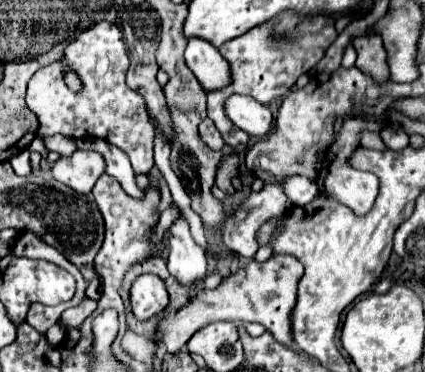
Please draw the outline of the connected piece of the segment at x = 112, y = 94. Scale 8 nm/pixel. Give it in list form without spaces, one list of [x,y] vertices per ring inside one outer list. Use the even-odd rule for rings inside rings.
[[[97,23],[83,31],[65,49],[65,63],[53,63],[39,69],[27,85],[27,107],[39,119],[39,135],[61,133],[71,139],[99,137],[117,145],[127,157],[135,173],[147,173],[153,161],[153,125],[149,123],[149,113],[143,95],[129,89],[125,83],[125,73],[129,69],[129,55],[123,41],[123,33],[117,25]],[[65,67],[73,69],[81,81],[83,91],[71,91],[63,81]]]

